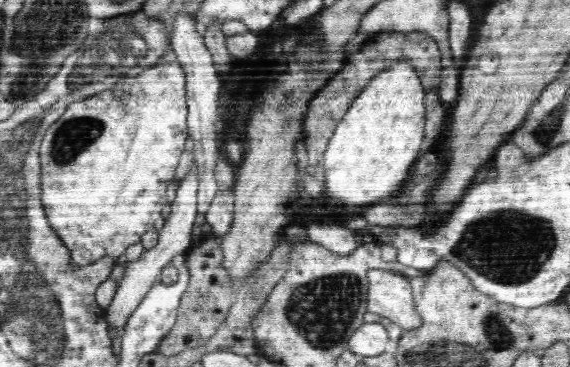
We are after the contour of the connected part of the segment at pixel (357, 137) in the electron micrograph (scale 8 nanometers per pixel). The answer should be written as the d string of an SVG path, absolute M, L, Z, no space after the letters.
M405 61L372 79L337 123L324 153L328 199L338 201L344 211L366 211L402 187L424 141L424 97L416 70Z

